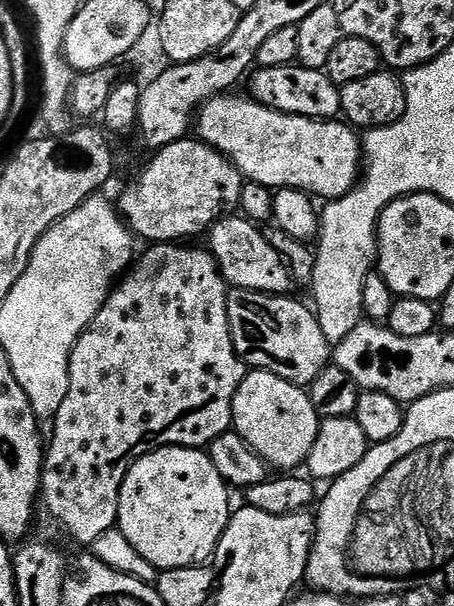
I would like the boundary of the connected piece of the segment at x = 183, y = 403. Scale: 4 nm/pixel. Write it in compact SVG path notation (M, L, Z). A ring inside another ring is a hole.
M148 245L146 247L148 250L143 255L141 255L142 253L138 255L137 261L126 271L122 281L108 294L107 302L97 312L94 320L87 325L87 329L83 331L72 349L69 360L68 392L53 417L55 427L52 428L51 438L49 434L49 441L45 446L41 506L42 509L44 506L67 529L68 536L73 541L80 542L83 548L90 547L105 531L112 529L118 523L119 489L129 472L129 468L137 459L146 454L152 454L154 450L160 450L162 446L207 448L210 447L213 440L217 440L217 436L226 434L232 429L235 393L249 370L235 350L229 332L229 312L227 311L229 284L223 278L222 272L219 271L215 257L206 249L194 250L191 246L194 245Z

